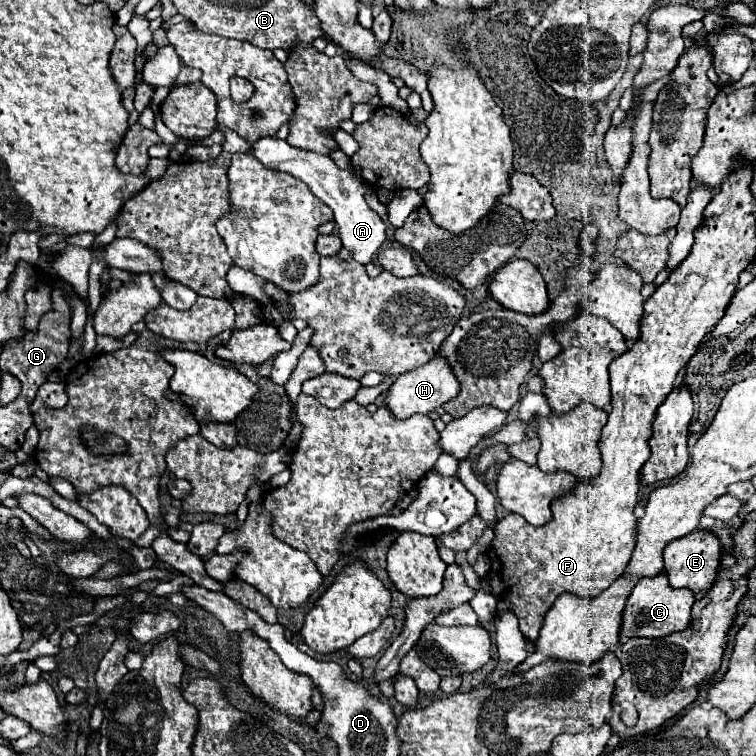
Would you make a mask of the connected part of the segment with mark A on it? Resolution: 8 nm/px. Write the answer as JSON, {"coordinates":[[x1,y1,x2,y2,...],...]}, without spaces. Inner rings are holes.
{"coordinates":[[276,137,258,139,258,143,252,145,252,155,258,161,262,161,268,169,288,173,288,175,300,179,302,183,306,183,308,189,334,211,334,223,340,229,342,245,352,251,352,255,358,263,366,265,372,261,374,253,380,249,380,245,386,239,386,225,378,217,378,213,372,211,368,207,368,203,364,201,368,187,366,187,366,183,362,183,362,179,358,179,358,175,354,175,352,169,342,171,336,167,336,163,330,157,312,155,310,151,298,151,296,147,290,147,284,139,276,139]]}

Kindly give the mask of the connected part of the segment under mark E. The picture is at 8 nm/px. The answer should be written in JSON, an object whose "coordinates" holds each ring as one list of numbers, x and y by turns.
{"coordinates":[[694,531,694,535,686,535,682,539,676,539,674,543,668,543,664,549,664,569,670,585,674,589,686,587,694,593,706,593,718,575,720,567,720,557,722,557,722,545,718,537,710,531]]}

